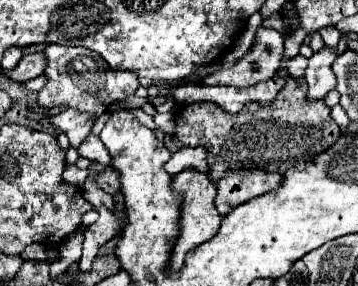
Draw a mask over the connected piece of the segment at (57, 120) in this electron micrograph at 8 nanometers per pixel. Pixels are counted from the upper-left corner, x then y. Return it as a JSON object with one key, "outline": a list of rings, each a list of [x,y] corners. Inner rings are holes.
{"outline":[[[67,108],[65,112],[61,112],[59,116],[53,116],[49,120],[51,120],[51,124],[55,124],[57,128],[61,128],[67,134],[71,148],[79,148],[79,144],[87,138],[87,134],[91,132],[91,128],[95,124],[95,118],[91,118],[85,112],[75,110],[75,108]]]}

